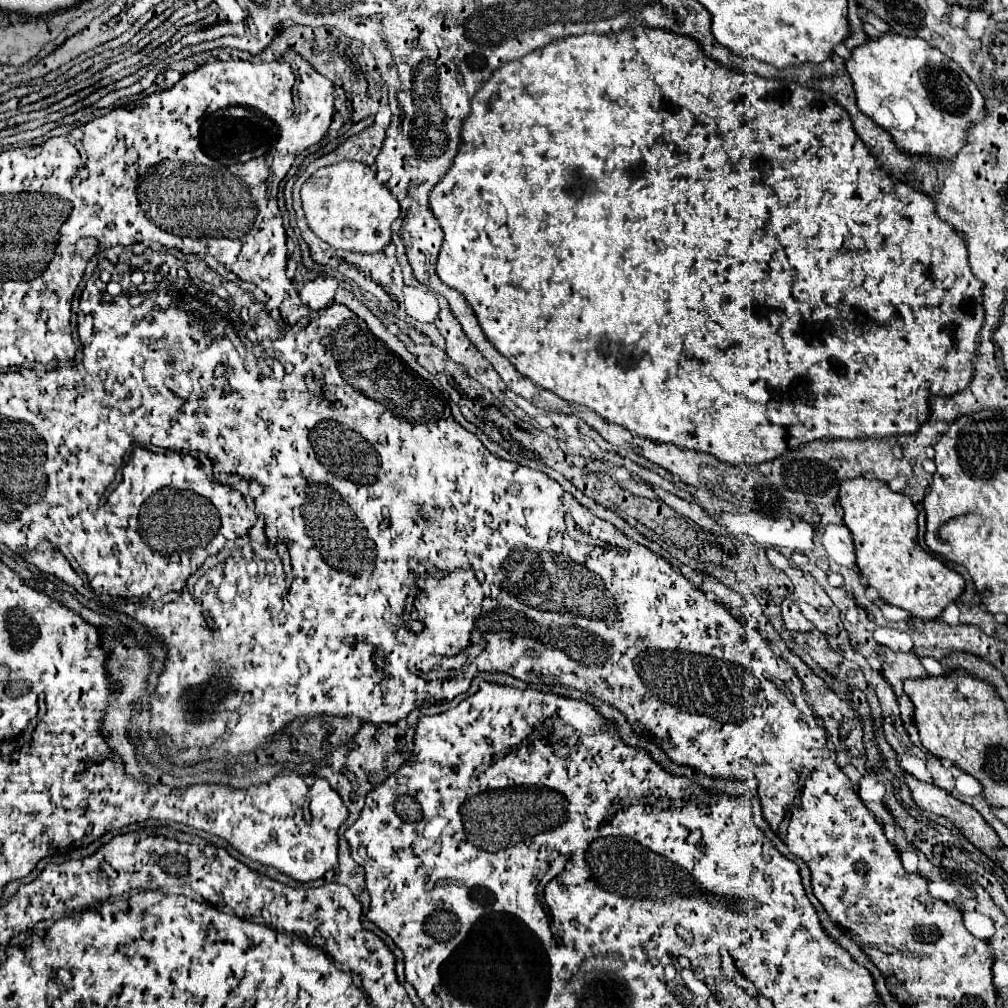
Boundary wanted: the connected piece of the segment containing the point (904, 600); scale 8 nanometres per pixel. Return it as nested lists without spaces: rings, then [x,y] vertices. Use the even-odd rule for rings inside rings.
[[[859,476],[859,478],[847,480],[841,484],[839,504],[843,508],[843,524],[853,534],[857,568],[859,568],[861,576],[867,578],[867,586],[875,588],[887,604],[903,608],[915,618],[935,620],[941,616],[941,612],[951,602],[957,600],[957,596],[961,596],[965,580],[919,546],[919,542],[917,542],[917,510],[905,494],[889,490],[889,486],[881,480],[867,480],[867,478]]]

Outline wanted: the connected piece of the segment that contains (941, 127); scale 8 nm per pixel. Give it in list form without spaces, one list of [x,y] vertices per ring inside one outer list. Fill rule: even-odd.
[[[885,32],[881,38],[871,38],[865,44],[851,50],[847,60],[847,72],[853,80],[857,106],[873,122],[883,126],[895,140],[897,148],[911,154],[931,154],[937,158],[951,158],[965,144],[965,132],[971,124],[983,118],[983,96],[967,74],[943,52],[931,48],[921,38],[905,38],[899,34]]]

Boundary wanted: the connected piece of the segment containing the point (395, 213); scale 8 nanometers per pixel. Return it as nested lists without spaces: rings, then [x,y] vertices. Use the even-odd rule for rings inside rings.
[[[337,162],[313,172],[301,188],[301,202],[305,210],[305,220],[315,236],[331,244],[331,248],[341,248],[349,252],[369,254],[381,252],[391,242],[391,224],[399,218],[399,202],[393,198],[389,188],[381,184],[375,172],[361,162]]]

